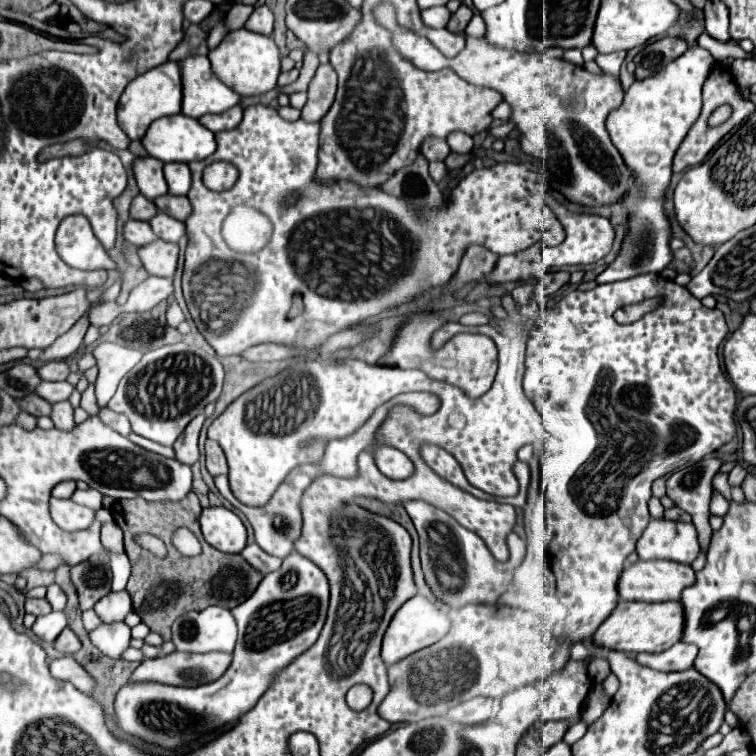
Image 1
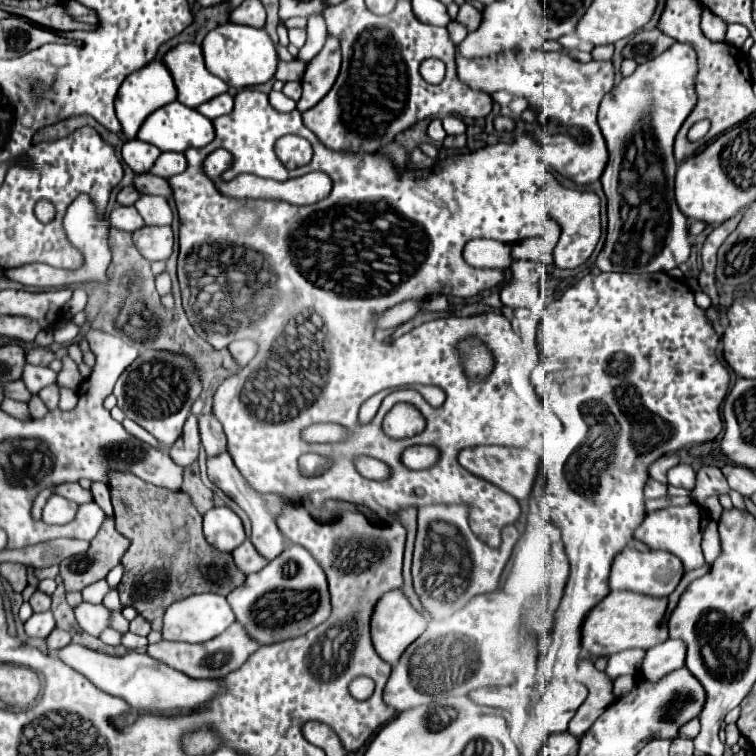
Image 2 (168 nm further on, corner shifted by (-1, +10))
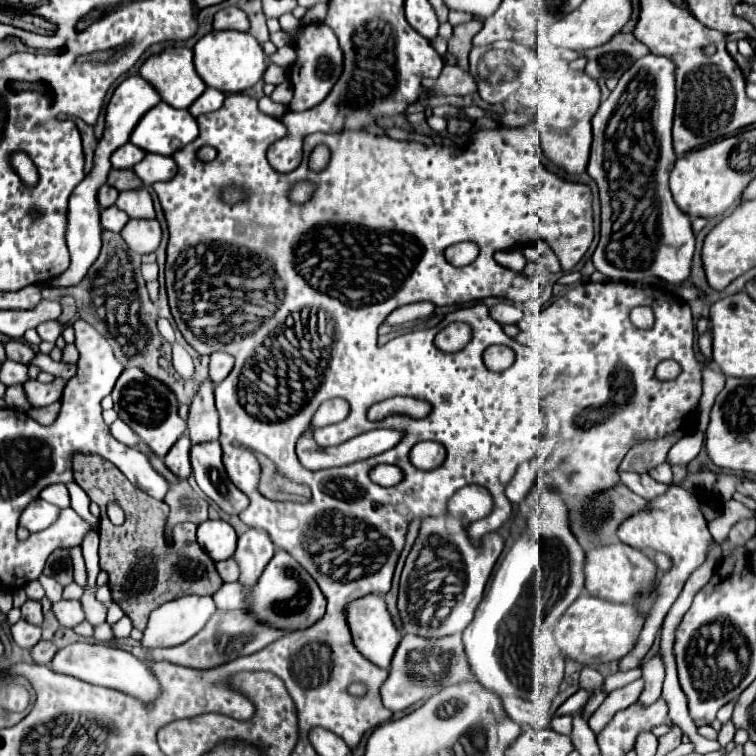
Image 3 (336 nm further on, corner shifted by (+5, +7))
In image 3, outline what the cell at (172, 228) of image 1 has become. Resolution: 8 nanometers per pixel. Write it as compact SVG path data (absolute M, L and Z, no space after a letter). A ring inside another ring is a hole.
M146 187L134 189L134 191L122 191L116 201L116 207L126 211L132 219L154 219L156 217L152 197Z

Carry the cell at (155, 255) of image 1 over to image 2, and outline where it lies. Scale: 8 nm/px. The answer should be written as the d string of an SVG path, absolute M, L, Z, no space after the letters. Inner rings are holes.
M142 226L132 232L132 240L146 260L156 262L170 258L174 234L170 226Z

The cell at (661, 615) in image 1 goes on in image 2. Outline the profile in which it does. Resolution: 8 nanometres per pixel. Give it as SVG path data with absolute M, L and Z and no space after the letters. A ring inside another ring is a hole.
M610 592L584 618L580 628L580 646L594 658L612 656L628 648L652 648L668 640L668 628L662 624L666 614L666 598L650 598L634 592Z

